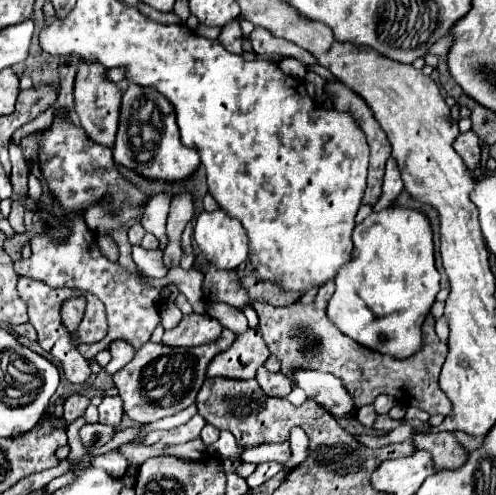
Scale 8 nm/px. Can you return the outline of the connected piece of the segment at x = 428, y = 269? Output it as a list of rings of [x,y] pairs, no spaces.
[[[388,206],[386,210],[372,212],[368,218],[364,218],[354,228],[352,240],[352,260],[350,264],[342,266],[342,272],[336,276],[336,292],[328,302],[328,320],[332,320],[342,334],[370,350],[402,358],[412,356],[422,344],[420,326],[440,290],[440,274],[434,266],[434,232],[430,218],[416,208]]]

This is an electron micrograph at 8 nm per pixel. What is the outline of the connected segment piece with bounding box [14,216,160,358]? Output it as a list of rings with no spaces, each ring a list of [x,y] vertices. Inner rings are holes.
[[[76,216],[72,220],[64,220],[64,224],[70,226],[68,242],[56,244],[50,233],[52,228],[46,228],[44,234],[35,235],[30,240],[32,256],[28,260],[14,262],[16,274],[36,278],[36,280],[48,284],[50,288],[76,288],[76,290],[82,290],[82,292],[90,292],[98,300],[102,300],[102,304],[106,308],[106,318],[108,318],[108,324],[110,324],[108,334],[100,342],[84,344],[77,341],[75,333],[70,333],[74,344],[82,352],[84,358],[94,358],[96,352],[108,348],[108,344],[116,338],[128,340],[138,350],[142,344],[146,344],[150,340],[152,330],[160,322],[160,312],[158,312],[160,288],[148,288],[146,284],[142,284],[138,280],[140,270],[128,272],[128,270],[120,268],[116,262],[108,262],[100,254],[98,244],[94,240],[94,234],[90,234],[82,216]]]

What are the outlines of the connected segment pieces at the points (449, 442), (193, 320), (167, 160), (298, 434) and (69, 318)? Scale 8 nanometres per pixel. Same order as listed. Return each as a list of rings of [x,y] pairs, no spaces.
[[[414,432],[410,442],[414,444],[414,448],[430,452],[436,472],[442,468],[458,468],[466,460],[466,450],[458,444],[458,440],[450,432],[438,432],[438,434]]]
[[[188,314],[182,318],[182,322],[164,332],[162,342],[170,346],[198,346],[208,344],[216,340],[222,332],[222,326],[218,320],[214,320],[208,314]]]
[[[130,82],[128,90],[122,96],[120,124],[114,142],[114,160],[116,164],[136,170],[142,176],[160,180],[184,180],[200,164],[198,152],[194,152],[194,148],[186,148],[180,142],[176,114],[170,100],[156,88],[144,88],[134,82]]]
[[[292,428],[288,442],[290,442],[290,446],[292,446],[292,458],[286,462],[286,466],[292,468],[292,466],[298,466],[300,462],[306,460],[310,440],[308,440],[308,436],[306,436],[306,432],[304,432],[302,428]]]
[[[72,298],[72,300],[64,302],[62,320],[70,332],[76,330],[78,322],[82,320],[82,314],[84,314],[84,298]]]

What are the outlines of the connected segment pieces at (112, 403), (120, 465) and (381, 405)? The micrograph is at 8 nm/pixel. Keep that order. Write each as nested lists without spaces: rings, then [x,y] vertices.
[[[104,396],[102,404],[98,406],[98,412],[100,412],[100,422],[102,424],[108,424],[112,428],[116,428],[122,420],[122,400],[120,396]]]
[[[112,450],[112,452],[108,452],[108,454],[98,456],[92,466],[106,470],[112,478],[120,478],[120,476],[126,472],[128,462],[126,462],[126,458],[124,458],[118,450]]]
[[[381,394],[374,401],[375,411],[379,414],[387,414],[397,404],[397,401],[388,395]]]

